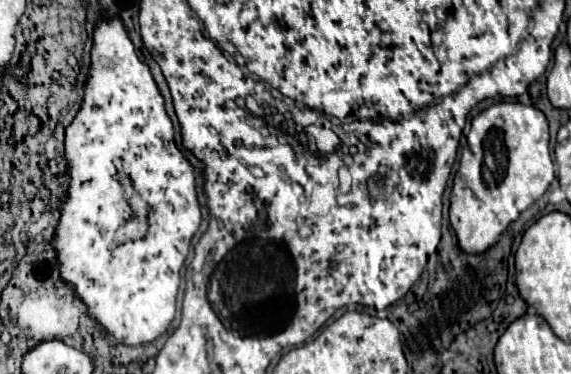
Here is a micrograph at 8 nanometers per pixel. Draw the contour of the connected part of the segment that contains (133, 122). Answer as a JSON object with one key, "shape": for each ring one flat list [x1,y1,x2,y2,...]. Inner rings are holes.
{"shape":[[101,16,95,24,95,30,93,30,93,48,91,48,91,68,89,68,89,76,87,80,83,82,83,102,81,102,81,108,77,112,77,116,73,118,73,122,65,128,65,158,67,158,67,168,65,168,65,176,69,178,69,190,67,190,67,196,65,200,59,204,59,222,55,226,55,234,53,234,53,240,55,240,55,248,57,248,57,264,59,264,59,272,61,272,61,282,69,284,75,292,75,296,81,298,81,302,87,306,87,312,89,316,101,324,105,328,107,334,111,334,119,344,127,344,127,346,139,346,139,344,145,344,145,342,153,342,155,338,159,338,163,332,167,332,169,324,173,322,175,318,175,302,177,302,177,290,179,290,179,282,181,282,181,276,179,276,179,270,185,262,185,258,190,251,191,240,193,234,199,230,199,224,201,224,201,208,199,208,199,200,197,200,197,190,195,190,195,172,193,172,193,166,191,162,183,156,183,152,177,148,175,144,175,130,173,130,173,124,165,112,165,102,163,102,163,96,153,80,153,74,149,70,149,66,145,62,141,62,135,54,135,46,125,30,125,24,119,16],[117,162,123,164,123,172,133,180,133,186,135,190,153,206,151,214,149,214,149,232,143,240,139,242,127,242,127,244,121,244,117,248,111,250,111,244,113,244,113,236,117,232,117,228,127,222,131,216,133,216,133,210,129,206,129,200,125,196,125,188,123,184,119,182,119,176,117,176,117,168,115,164]]}

